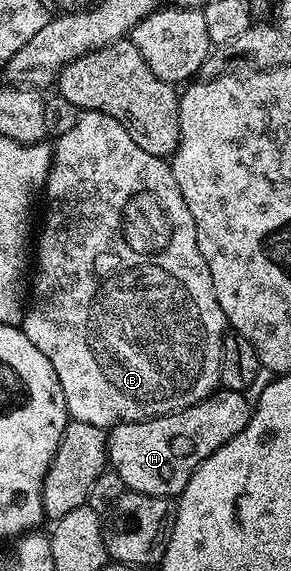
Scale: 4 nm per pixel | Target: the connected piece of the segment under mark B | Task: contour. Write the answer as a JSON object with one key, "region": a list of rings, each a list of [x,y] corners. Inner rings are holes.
{"region":[[[85,110],[71,131],[54,139],[46,194],[47,215],[43,218],[43,231],[40,234],[38,231],[33,246],[33,285],[21,329],[33,344],[37,344],[37,348],[41,348],[44,356],[49,356],[49,364],[53,364],[53,372],[57,372],[57,380],[61,380],[61,392],[65,392],[68,415],[76,422],[110,428],[119,422],[144,422],[147,418],[175,414],[215,393],[221,372],[223,335],[228,333],[229,327],[225,312],[221,312],[221,304],[217,304],[217,292],[213,292],[209,264],[205,264],[205,256],[201,256],[201,248],[197,248],[197,228],[189,204],[185,204],[185,196],[181,196],[181,188],[177,188],[177,180],[173,180],[170,165],[133,144],[133,136],[129,136],[113,116]]]}

